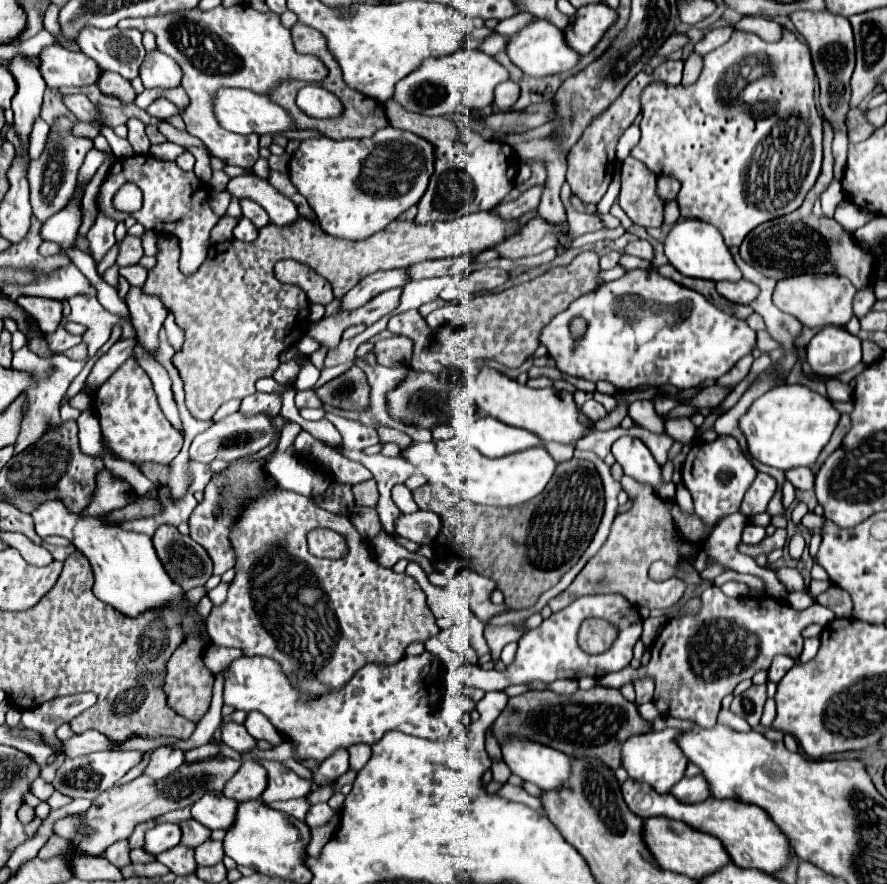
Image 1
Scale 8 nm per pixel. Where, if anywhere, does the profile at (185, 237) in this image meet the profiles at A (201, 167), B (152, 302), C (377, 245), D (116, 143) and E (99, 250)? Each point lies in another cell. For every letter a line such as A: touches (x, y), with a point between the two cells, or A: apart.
A: touches (198, 177)
B: apart
C: touches (179, 254)
D: touches (125, 157)
E: touches (108, 216)

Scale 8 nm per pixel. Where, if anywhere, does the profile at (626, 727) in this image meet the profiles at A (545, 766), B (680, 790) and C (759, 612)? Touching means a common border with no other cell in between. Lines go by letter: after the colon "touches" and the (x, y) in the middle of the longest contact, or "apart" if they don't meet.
A: touches (539, 743)
B: apart
C: touches (607, 686)

